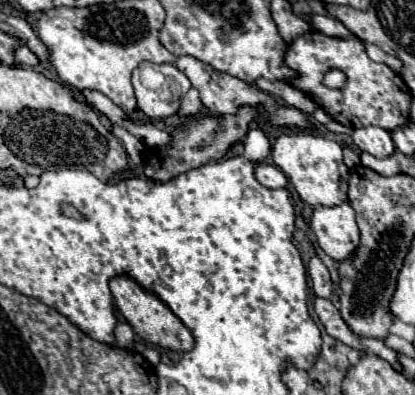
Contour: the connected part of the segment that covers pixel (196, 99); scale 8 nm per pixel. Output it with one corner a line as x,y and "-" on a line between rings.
190,88
190,92
184,96
180,105
180,116
194,116
194,114
200,114
204,110
202,102
200,102
200,96
196,92
196,88

